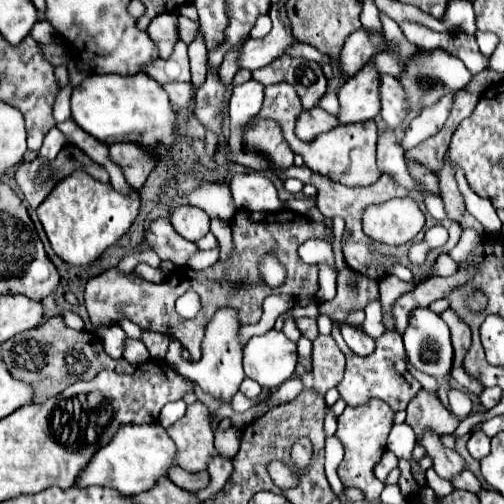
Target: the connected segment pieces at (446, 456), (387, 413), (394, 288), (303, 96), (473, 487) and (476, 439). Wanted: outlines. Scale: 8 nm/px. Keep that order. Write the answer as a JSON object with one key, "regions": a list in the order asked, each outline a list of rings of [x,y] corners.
{"regions":[[[[432,431],[424,433],[422,439],[420,439],[420,445],[428,451],[428,455],[434,459],[434,471],[446,479],[446,481],[452,481],[454,477],[458,477],[464,469],[466,469],[466,463],[464,459],[452,451],[452,449],[446,449],[442,443],[440,443],[440,437]]],[[[370,401],[368,405],[360,407],[346,407],[344,413],[338,417],[338,431],[336,437],[344,445],[344,461],[338,467],[340,481],[346,487],[356,487],[356,489],[376,489],[376,495],[382,493],[384,483],[376,479],[372,473],[372,467],[381,460],[386,450],[386,439],[392,429],[392,417],[394,411],[384,405],[384,401]]],[[[394,275],[380,279],[382,323],[384,323],[386,331],[394,331],[394,317],[392,317],[392,305],[394,305],[394,301],[396,301],[400,295],[404,295],[406,291],[412,291],[416,283],[418,283],[418,281],[414,281],[414,283],[404,283],[404,281],[400,281],[398,277],[394,277]]],[[[282,55],[270,65],[256,69],[252,75],[264,85],[280,81],[292,83],[304,109],[316,107],[320,97],[326,93],[326,77],[322,73],[322,67],[316,61],[308,61],[304,57]]],[[[466,469],[456,481],[452,481],[452,483],[454,483],[456,489],[466,489],[466,491],[470,491],[470,493],[478,493],[478,491],[482,491],[482,485],[480,485],[478,477],[472,475],[468,469]]],[[[474,431],[472,437],[468,439],[468,445],[466,445],[466,447],[468,447],[470,455],[480,461],[480,459],[486,457],[488,451],[490,451],[490,439],[486,437],[484,431]]]]}

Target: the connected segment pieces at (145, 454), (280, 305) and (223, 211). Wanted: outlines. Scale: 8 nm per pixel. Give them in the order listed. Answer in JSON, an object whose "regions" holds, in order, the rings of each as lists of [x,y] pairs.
{"regions":[[[[160,423],[124,425],[124,429],[118,429],[112,443],[108,443],[96,453],[96,457],[92,457],[76,485],[100,485],[112,487],[124,495],[138,495],[152,489],[160,477],[166,477],[172,465],[176,465],[176,445]]],[[[270,295],[266,297],[264,301],[264,315],[258,323],[254,325],[244,325],[242,331],[240,331],[240,339],[242,343],[246,343],[252,335],[262,335],[262,333],[268,333],[270,329],[274,329],[274,323],[276,319],[294,307],[294,299],[292,297],[284,297],[284,295]]],[[[218,181],[202,183],[198,189],[190,191],[188,203],[192,207],[198,207],[198,209],[206,211],[206,215],[210,219],[228,221],[236,213],[236,205],[234,205],[230,187],[226,183],[218,183]]]]}

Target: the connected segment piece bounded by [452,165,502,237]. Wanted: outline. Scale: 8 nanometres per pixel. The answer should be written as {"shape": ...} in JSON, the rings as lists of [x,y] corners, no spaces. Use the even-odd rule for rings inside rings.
{"shape":[[[452,165],[452,169],[454,169],[454,173],[456,173],[456,181],[458,181],[458,185],[460,185],[460,191],[464,193],[468,213],[470,213],[470,215],[474,215],[474,217],[476,217],[476,219],[482,223],[482,227],[484,227],[484,231],[486,231],[488,235],[500,237],[502,221],[498,219],[496,209],[492,207],[492,203],[490,203],[488,199],[478,197],[478,195],[476,195],[476,193],[474,193],[474,191],[468,187],[464,173],[462,173],[462,171],[460,171],[456,165]]]}

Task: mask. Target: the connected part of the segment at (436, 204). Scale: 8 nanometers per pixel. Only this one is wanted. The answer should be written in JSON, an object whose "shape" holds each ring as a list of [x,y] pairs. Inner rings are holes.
{"shape":[[[420,191],[420,193],[422,193],[422,197],[424,197],[424,203],[426,203],[428,211],[430,211],[438,221],[448,219],[448,213],[446,213],[444,203],[442,203],[442,199],[440,199],[440,197],[430,197],[430,195],[426,195],[424,191]]]}

